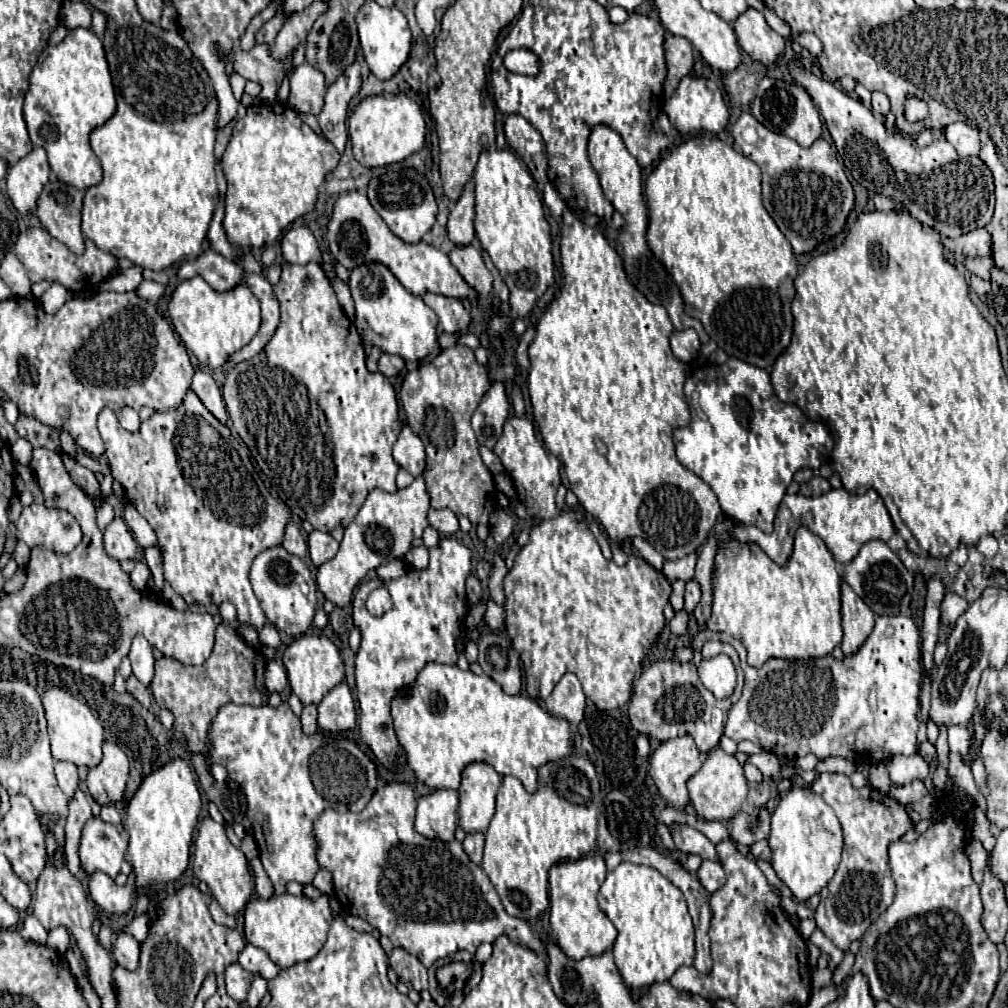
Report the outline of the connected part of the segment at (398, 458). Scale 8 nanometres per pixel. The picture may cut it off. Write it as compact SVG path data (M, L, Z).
M405 426L399 434L399 440L393 446L393 458L395 462L411 472L413 477L421 476L425 472L425 446L409 426Z

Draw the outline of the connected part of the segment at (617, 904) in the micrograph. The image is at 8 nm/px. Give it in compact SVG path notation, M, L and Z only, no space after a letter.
M621 862L607 874L597 900L599 908L619 930L613 958L629 988L641 990L667 982L679 966L693 964L693 922L685 896L661 872L651 866Z

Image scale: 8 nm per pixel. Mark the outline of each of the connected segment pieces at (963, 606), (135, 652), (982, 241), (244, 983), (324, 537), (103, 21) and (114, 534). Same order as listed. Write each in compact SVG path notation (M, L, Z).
M949 592L949 594L945 594L943 604L941 604L941 618L943 618L945 624L955 624L955 620L957 620L967 608L969 608L969 604L967 604L965 598Z
M137 636L131 644L131 650L129 650L129 660L131 660L131 668L133 668L133 676L143 682L145 686L151 684L153 680L153 652L151 652L151 646L149 642L143 638L143 636Z
M985 228L961 234L959 238L943 238L943 246L963 256L989 256L991 254L991 234Z
M237 962L231 964L225 972L225 982L227 982L227 994L235 1000L235 1002L243 1002L247 998L247 992L251 988L251 980L253 974L249 974L247 970L243 970Z
M313 530L309 534L309 554L311 554L311 560L315 566L321 566L321 564L333 560L337 550L339 550L339 542L331 534L319 532L319 530Z
M93 10L93 28L91 28L91 30L93 30L99 38L103 38L103 34L105 34L105 30L107 30L107 22L109 22L109 18L107 18L105 12Z
M115 516L113 522L105 528L103 542L107 554L115 560L133 560L137 554L137 542L121 516Z

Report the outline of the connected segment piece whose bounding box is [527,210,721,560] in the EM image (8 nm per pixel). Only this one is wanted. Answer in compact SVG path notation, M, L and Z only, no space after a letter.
M565 210L563 212L563 234L561 234L561 266L563 266L563 278L565 284L559 292L559 296L547 306L547 310L541 314L537 322L537 336L533 344L529 346L529 358L531 358L531 370L529 370L529 396L533 404L533 418L535 426L543 438L543 444L559 458L561 462L561 480L567 490L571 490L577 498L579 504L589 512L595 520L601 522L605 532L609 534L611 540L615 542L627 542L633 538L643 538L647 540L665 560L677 560L685 558L691 552L697 552L709 538L709 532L713 530L717 516L721 514L721 506L717 502L717 496L711 492L711 488L701 482L695 474L685 470L675 456L675 446L673 446L673 432L677 428L683 428L685 424L691 422L691 412L689 412L689 402L683 394L683 384L687 380L687 366L677 360L671 352L669 338L673 334L673 324L669 322L669 314L665 312L663 306L653 306L651 302L645 300L645 296L625 278L623 272L623 262L621 256L609 246L605 236L587 224L583 224L579 218L573 216L573 212Z

